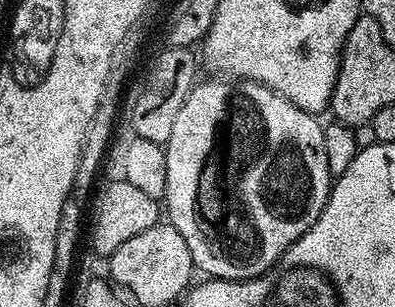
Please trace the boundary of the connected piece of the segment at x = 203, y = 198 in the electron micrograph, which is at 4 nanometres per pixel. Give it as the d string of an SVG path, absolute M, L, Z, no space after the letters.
M213 75L210 81L204 81L204 79L198 80L194 84L193 89L189 92L189 97L183 103L183 107L179 107L179 115L175 115L175 127L171 127L171 135L169 140L165 142L163 148L165 150L165 158L167 159L167 187L165 188L165 196L163 198L163 209L167 214L168 224L175 227L175 231L179 231L179 235L183 235L183 239L187 239L187 251L191 251L191 259L193 260L194 266L198 270L201 269L202 274L208 275L210 278L218 281L246 281L252 277L258 277L268 271L272 265L277 263L277 260L285 254L286 249L290 245L294 245L301 236L310 229L315 223L315 219L319 219L319 215L323 211L323 207L327 203L329 198L329 191L331 188L331 174L327 167L327 155L323 155L323 125L314 114L303 111L299 107L295 107L295 103L288 101L283 95L279 95L271 87L267 87L263 83L258 81L249 81L245 77L234 77L232 75Z

